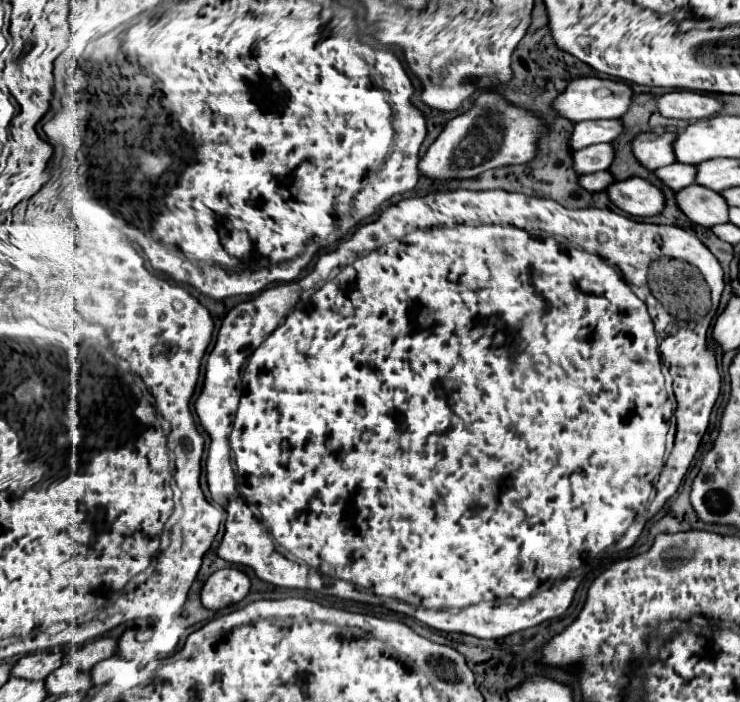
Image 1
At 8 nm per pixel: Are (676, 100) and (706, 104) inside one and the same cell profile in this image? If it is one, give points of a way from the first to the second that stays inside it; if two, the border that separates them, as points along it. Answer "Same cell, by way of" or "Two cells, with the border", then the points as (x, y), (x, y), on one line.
Same cell, by way of (691, 100)

